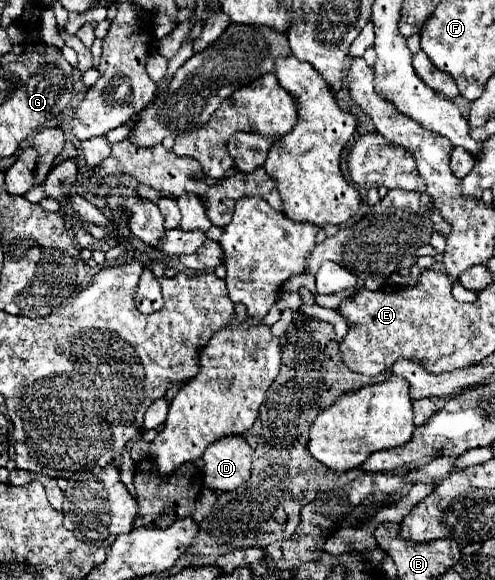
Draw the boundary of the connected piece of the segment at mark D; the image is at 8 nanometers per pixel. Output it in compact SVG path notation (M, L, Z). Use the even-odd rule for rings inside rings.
M226 437L210 445L202 457L204 487L230 493L250 477L254 451L242 437Z

